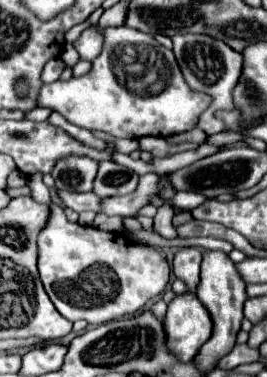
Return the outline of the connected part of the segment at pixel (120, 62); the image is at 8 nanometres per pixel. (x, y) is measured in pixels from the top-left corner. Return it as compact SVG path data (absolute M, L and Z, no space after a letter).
M126 24L98 30L104 36L104 46L100 56L92 60L92 70L80 78L42 86L38 106L60 112L80 128L102 130L116 138L166 138L194 128L198 116L210 104L210 98L186 88L172 50L158 44L154 36Z

